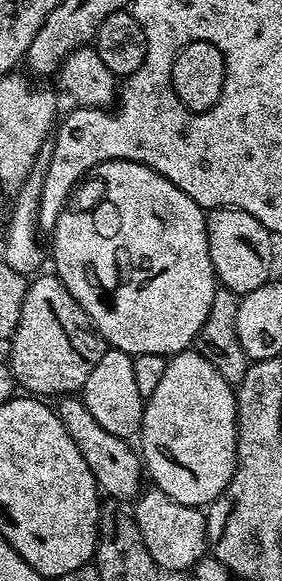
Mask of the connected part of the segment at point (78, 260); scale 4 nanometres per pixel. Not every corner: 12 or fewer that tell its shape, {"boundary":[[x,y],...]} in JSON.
{"boundary":[[103,161],[49,261],[104,342],[190,350],[217,288],[205,210]]}

